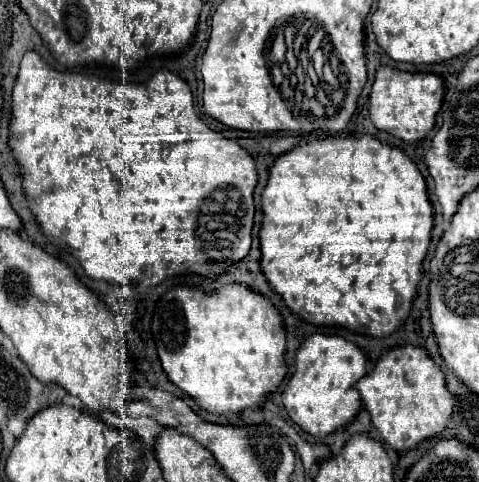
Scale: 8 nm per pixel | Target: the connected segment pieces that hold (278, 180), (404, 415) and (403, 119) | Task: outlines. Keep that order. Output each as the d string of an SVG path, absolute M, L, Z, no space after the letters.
M349 136L349 138L325 138L325 140L313 140L305 146L297 146L291 152L281 154L275 164L269 170L267 186L261 192L261 208L263 208L263 226L259 232L261 242L261 270L265 278L269 280L271 288L285 300L285 304L297 312L305 322L315 326L325 324L339 324L353 332L383 338L389 336L409 314L413 296L417 292L417 284L421 280L421 262L427 254L429 242L431 242L431 230L433 230L433 208L427 196L425 178L419 174L417 166L411 162L411 158L397 146L389 146L385 142L379 142L371 136Z
M405 344L383 352L375 366L357 382L357 390L381 438L399 452L415 448L421 440L439 434L449 424L453 412L443 372L421 346Z
M379 66L369 94L371 122L395 138L417 142L435 126L435 114L441 108L443 92L443 80L431 72L401 72L389 66Z

